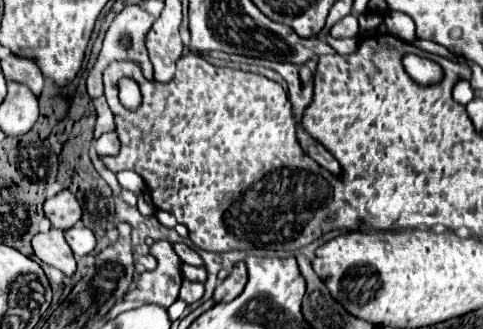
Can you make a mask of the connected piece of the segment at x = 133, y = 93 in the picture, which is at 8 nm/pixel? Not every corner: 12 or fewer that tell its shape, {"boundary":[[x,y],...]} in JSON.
{"boundary":[[132,78],[120,90],[120,102],[130,110],[140,106],[142,94]]}

